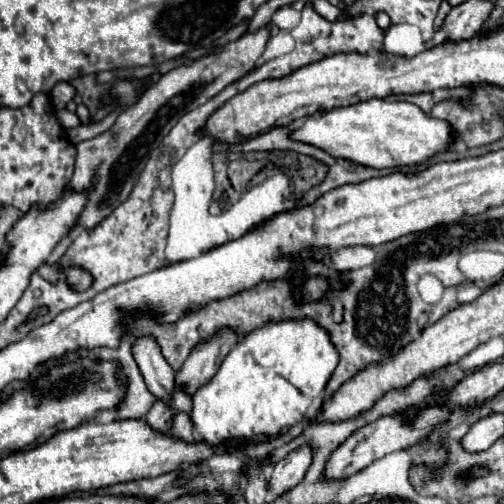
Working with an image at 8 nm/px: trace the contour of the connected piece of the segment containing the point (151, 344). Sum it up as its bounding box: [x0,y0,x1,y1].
[132,336,176,398]

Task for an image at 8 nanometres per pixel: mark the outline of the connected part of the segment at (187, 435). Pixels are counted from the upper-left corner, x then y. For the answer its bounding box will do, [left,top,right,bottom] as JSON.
[170,416,196,442]

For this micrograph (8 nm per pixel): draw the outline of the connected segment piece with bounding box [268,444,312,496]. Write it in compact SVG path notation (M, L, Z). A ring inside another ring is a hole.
M310 444L298 446L296 450L292 450L286 458L282 458L274 466L268 490L272 494L282 496L284 492L294 488L304 478L304 474L310 468L310 464L312 464L312 446Z

